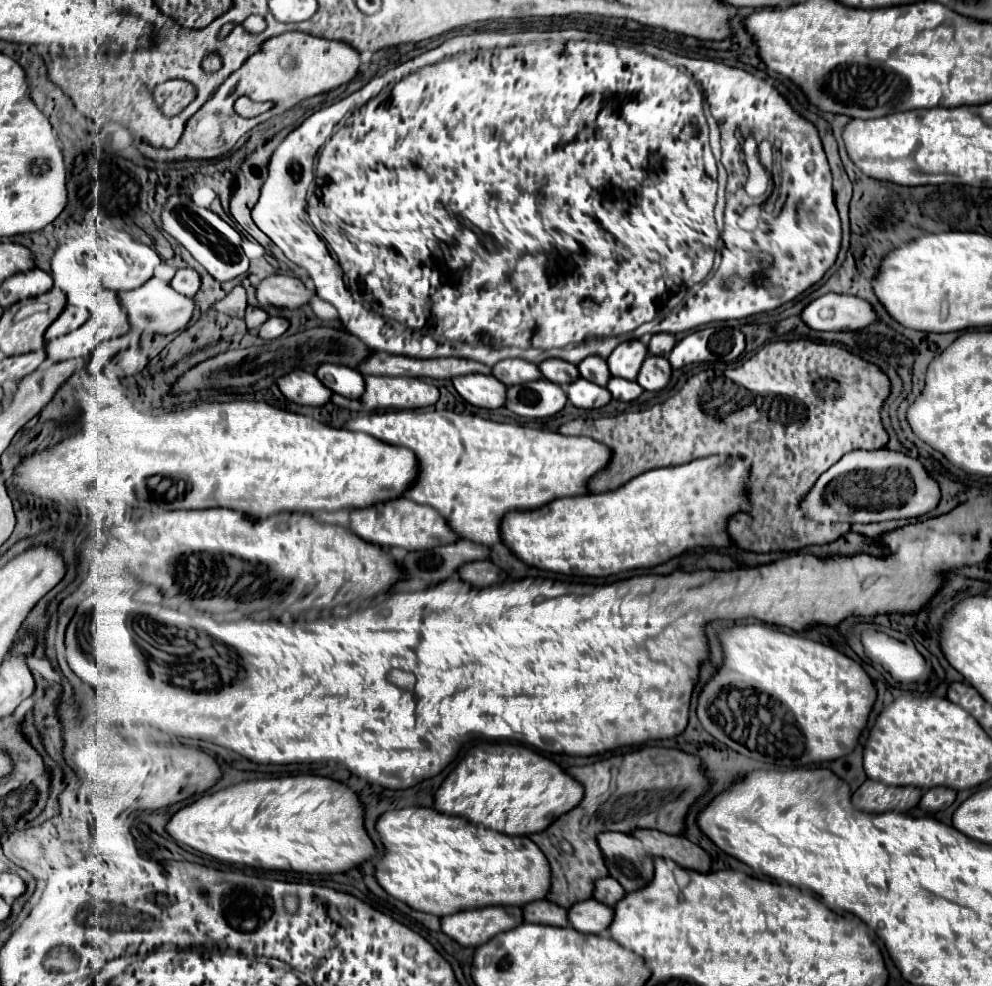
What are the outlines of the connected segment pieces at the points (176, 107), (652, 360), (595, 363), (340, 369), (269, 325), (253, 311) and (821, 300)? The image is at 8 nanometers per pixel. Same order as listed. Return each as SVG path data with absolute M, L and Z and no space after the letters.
M170 79L154 87L152 97L166 117L178 115L188 103L196 99L196 87L182 79Z
M648 355L642 363L642 369L638 373L638 385L646 391L660 391L668 385L672 375L672 367L666 357L660 355Z
M588 357L584 359L580 365L578 365L578 371L580 371L580 377L600 385L600 387L606 387L608 381L610 381L610 371L608 371L608 365L602 357Z
M324 363L318 367L316 377L322 381L324 387L348 399L360 399L362 391L365 391L365 380L360 371L346 365Z
M270 317L262 327L260 327L260 337L270 341L270 339L276 339L280 337L286 329L288 329L290 321L286 317Z
M248 307L248 309L246 309L246 317L244 317L244 321L246 321L248 329L256 329L256 327L260 327L266 319L268 319L268 313L266 313L264 309L260 309L260 307Z
M836 293L814 299L800 317L818 331L860 331L878 323L878 315L868 301Z

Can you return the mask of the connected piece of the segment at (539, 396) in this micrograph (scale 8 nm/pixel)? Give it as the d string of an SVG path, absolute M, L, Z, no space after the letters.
M538 379L524 385L508 387L506 407L520 417L540 419L562 411L566 401L568 397L560 385L550 383L548 379Z

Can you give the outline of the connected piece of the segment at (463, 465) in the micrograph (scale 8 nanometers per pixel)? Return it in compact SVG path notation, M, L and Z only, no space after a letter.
M388 411L364 415L348 421L346 429L362 431L384 443L412 449L420 461L420 475L412 489L404 493L404 497L434 507L446 517L458 535L486 545L496 545L502 541L500 523L506 513L532 511L560 497L586 495L592 475L606 469L612 457L610 447L586 435L560 435L560 427L555 431L534 429L517 423L501 423L474 414L450 411Z

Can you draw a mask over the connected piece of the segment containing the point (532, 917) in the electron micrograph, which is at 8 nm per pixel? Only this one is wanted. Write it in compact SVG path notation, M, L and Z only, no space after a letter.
M532 901L524 905L524 921L526 923L542 923L554 927L570 927L568 909L552 903L552 901Z

